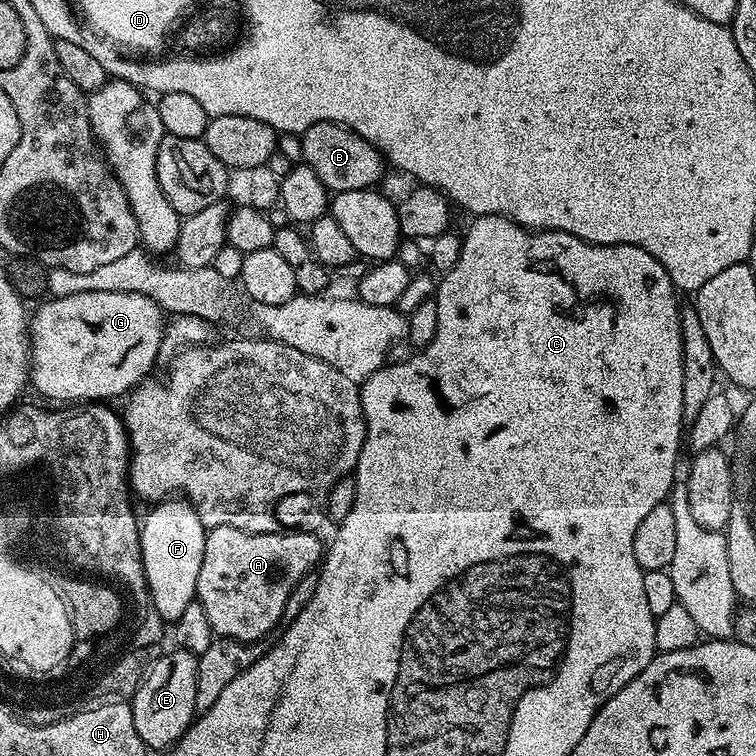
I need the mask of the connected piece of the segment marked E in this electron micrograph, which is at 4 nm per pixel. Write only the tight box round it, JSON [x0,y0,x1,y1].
[130,650,198,750]

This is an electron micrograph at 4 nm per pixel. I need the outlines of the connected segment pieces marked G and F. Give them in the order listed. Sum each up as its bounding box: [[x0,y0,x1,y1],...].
[[30,290,166,402],[140,498,206,600]]

